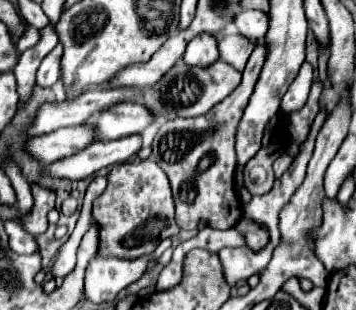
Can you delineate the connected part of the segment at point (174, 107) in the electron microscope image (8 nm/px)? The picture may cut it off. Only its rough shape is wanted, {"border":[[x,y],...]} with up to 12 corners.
{"border":[[223,60],[207,68],[177,62],[141,104],[157,118],[169,110],[209,112],[241,82]]}

